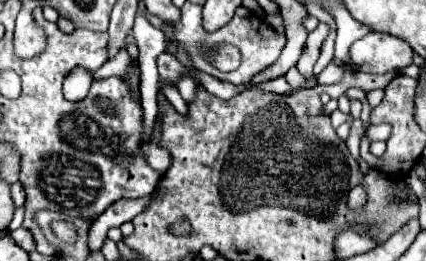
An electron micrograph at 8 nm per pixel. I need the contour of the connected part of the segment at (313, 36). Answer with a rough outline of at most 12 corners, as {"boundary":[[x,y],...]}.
{"boundary":[[325,22],[307,36],[297,70],[307,78],[319,58],[329,26]]}

